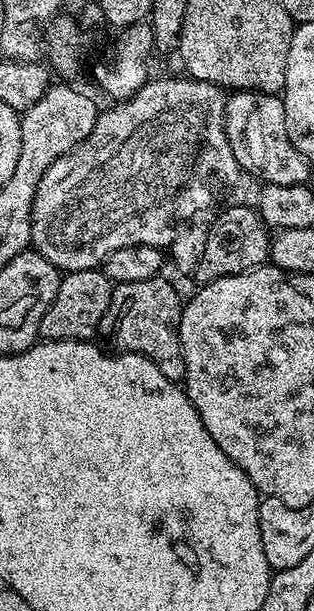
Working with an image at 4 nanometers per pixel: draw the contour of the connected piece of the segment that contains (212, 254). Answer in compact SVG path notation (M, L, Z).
M230 206L222 210L208 226L204 254L196 271L199 283L211 282L224 276L232 276L240 272L255 270L257 266L267 265L270 257L271 231L266 221L258 215L257 209L250 206Z

